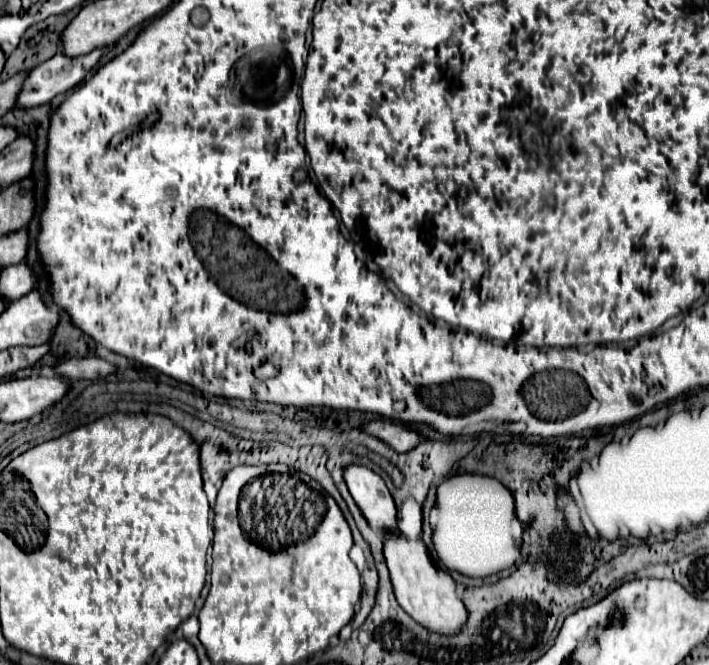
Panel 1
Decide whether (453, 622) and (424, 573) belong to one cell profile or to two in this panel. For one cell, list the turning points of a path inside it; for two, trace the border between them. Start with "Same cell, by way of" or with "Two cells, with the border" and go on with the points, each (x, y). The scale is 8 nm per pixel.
Same cell, by way of (432, 599)

